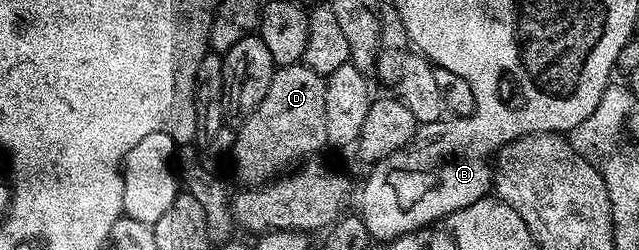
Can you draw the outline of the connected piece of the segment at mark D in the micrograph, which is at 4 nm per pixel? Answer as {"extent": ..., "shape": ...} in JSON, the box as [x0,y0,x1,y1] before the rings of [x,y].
{"extent":[232,64,327,184],"shape":[[[299,64],[275,69],[272,84],[268,84],[268,96],[260,100],[258,107],[236,130],[232,163],[246,181],[243,183],[261,184],[273,179],[291,164],[317,155],[314,153],[327,145],[325,91],[326,78],[311,66]]]}

